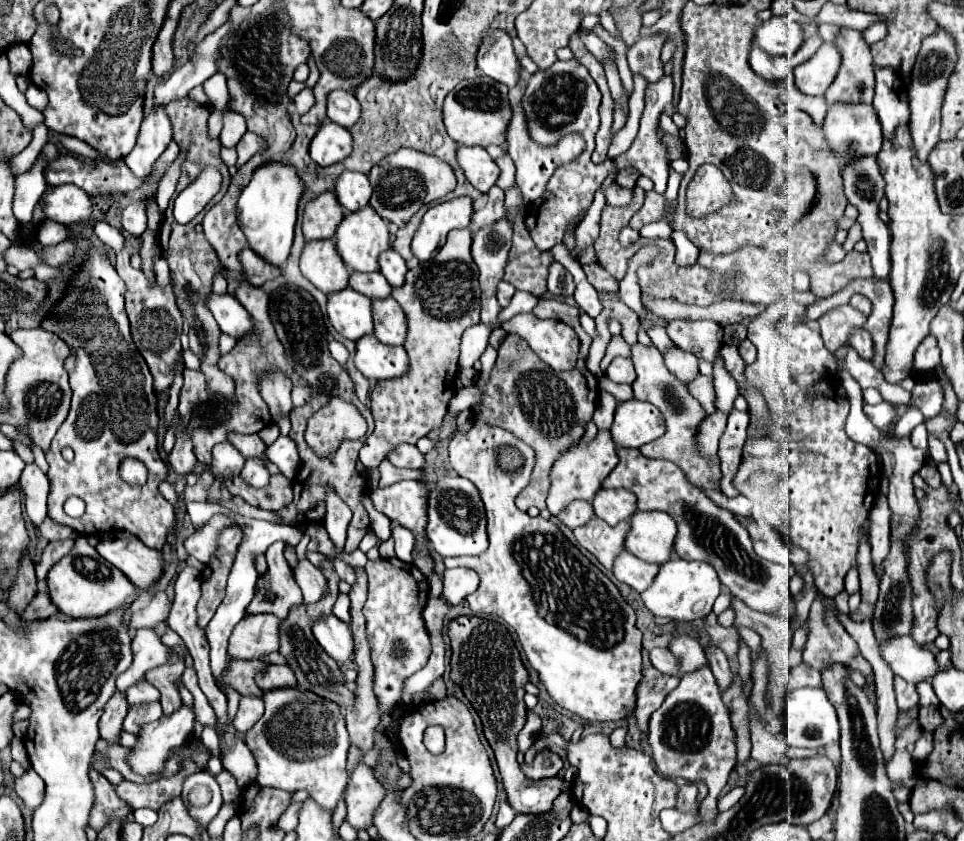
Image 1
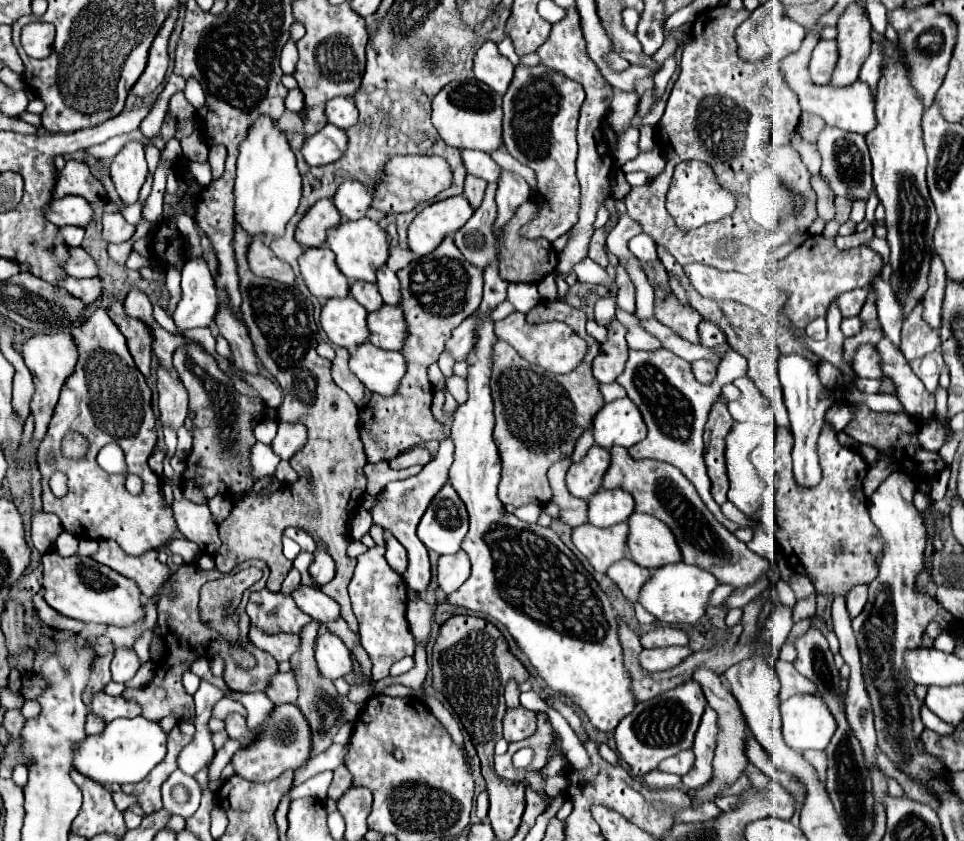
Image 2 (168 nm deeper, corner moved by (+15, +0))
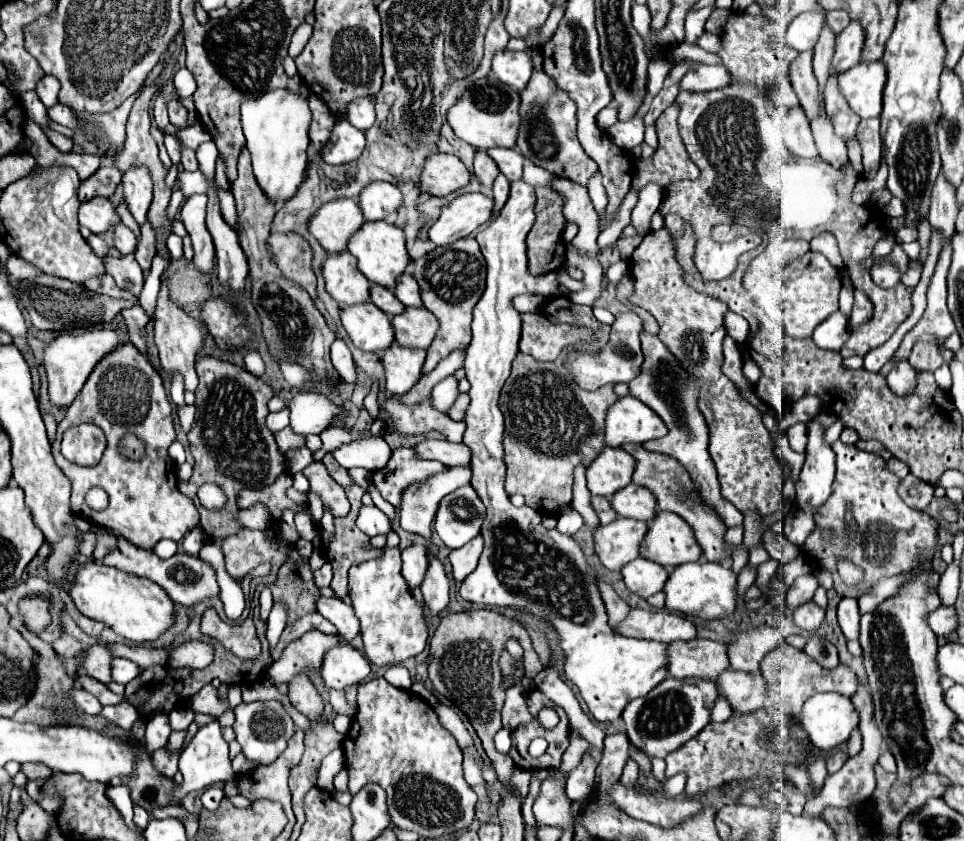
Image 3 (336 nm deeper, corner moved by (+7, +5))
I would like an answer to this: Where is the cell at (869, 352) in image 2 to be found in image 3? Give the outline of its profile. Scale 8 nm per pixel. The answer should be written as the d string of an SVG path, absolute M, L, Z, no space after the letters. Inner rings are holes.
M902 361L896 365L896 369L890 371L888 387L898 397L908 397L908 393L912 393L912 389L916 389L916 375L918 375L918 371L912 369L908 361Z

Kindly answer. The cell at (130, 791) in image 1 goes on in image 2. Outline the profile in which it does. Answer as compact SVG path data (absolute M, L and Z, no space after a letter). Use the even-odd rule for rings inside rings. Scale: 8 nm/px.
M120 790L120 792L114 794L114 804L116 804L116 808L118 808L120 812L124 812L126 808L138 806L140 802L138 802L138 794L124 794L124 792Z

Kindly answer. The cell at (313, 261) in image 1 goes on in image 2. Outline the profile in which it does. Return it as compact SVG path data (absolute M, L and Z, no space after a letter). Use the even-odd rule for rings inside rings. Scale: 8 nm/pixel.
M328 246L306 248L298 262L304 284L316 298L328 300L334 296L348 296L348 280L344 274L340 274L334 254Z

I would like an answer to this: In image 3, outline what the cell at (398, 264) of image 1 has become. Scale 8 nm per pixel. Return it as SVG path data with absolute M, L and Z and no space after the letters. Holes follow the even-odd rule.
M404 273L402 277L398 277L394 295L406 305L406 307L422 307L422 299L420 299L420 289L418 283L412 275Z

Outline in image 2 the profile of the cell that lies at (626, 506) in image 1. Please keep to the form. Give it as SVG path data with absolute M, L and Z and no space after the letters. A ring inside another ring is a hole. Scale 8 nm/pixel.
M598 490L588 500L588 520L594 526L606 528L626 522L634 512L634 498L624 490Z

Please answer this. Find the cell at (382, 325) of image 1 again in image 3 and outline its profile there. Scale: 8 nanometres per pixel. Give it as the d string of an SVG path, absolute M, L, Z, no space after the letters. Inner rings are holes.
M408 307L404 313L392 319L392 325L396 331L396 343L414 349L428 349L438 329L436 317L428 313L428 309L424 307L420 309Z

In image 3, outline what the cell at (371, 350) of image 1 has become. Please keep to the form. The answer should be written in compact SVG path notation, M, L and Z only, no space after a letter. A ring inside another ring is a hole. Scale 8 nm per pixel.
M392 345L384 351L382 363L386 367L386 391L390 395L408 393L422 375L426 351Z

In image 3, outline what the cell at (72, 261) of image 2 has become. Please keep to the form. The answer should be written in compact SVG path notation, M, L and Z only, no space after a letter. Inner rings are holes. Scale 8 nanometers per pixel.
M134 255L120 257L120 259L106 257L106 271L110 275L114 275L114 281L118 281L120 289L126 289L126 291L134 293L136 297L140 295L142 285L144 285L144 275L142 275L142 269L136 263Z

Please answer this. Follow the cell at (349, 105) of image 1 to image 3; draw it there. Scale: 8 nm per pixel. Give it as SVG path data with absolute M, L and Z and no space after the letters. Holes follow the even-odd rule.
M360 97L356 101L352 101L346 109L346 117L348 121L360 129L360 131L366 131L374 125L376 121L376 113L374 113L374 99L368 99L368 97Z

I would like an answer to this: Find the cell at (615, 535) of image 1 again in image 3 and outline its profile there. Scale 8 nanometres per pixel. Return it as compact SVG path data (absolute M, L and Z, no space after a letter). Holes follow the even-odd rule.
M624 517L598 527L594 533L594 547L600 563L610 571L620 571L626 563L640 555L638 547L646 531L648 525L644 521Z

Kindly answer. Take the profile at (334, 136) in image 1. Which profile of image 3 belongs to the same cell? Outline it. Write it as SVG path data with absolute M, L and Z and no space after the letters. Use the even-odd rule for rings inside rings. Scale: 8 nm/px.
M340 121L334 125L330 141L322 149L322 159L330 165L342 165L358 159L364 147L366 147L364 133L352 127L348 121Z

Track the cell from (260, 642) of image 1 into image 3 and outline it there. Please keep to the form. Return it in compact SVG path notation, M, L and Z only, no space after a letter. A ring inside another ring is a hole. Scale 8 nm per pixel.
M310 631L304 637L292 641L282 657L272 663L270 667L270 681L272 683L288 683L292 681L292 677L306 673L306 677L310 675L312 669L320 669L322 661L324 661L324 653L328 649L332 649L334 645L338 645L340 639L320 633L320 631Z

